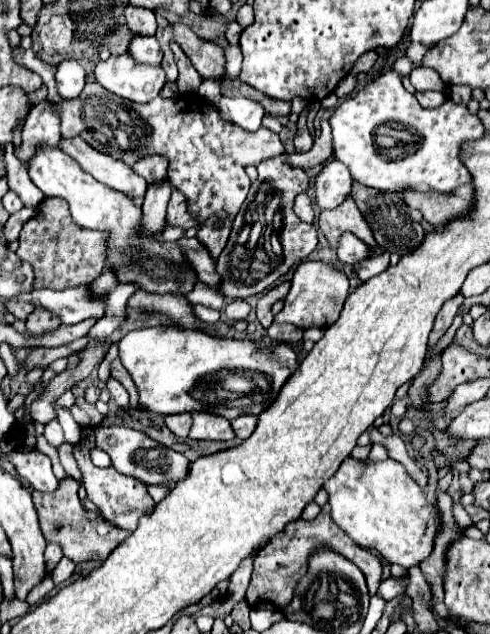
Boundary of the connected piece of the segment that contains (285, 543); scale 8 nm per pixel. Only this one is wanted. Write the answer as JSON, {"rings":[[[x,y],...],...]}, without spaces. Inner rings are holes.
{"rings":[[[321,511],[313,521],[305,521],[305,519],[297,519],[293,523],[289,523],[281,533],[277,533],[267,547],[263,547],[257,557],[255,557],[255,569],[253,569],[253,577],[247,589],[247,597],[245,601],[251,605],[251,609],[271,609],[271,611],[283,611],[289,605],[289,599],[293,597],[297,579],[301,579],[301,575],[307,571],[307,559],[309,555],[319,547],[319,545],[329,545],[331,549],[337,549],[341,555],[347,555],[349,561],[353,561],[367,579],[367,587],[369,587],[369,595],[377,593],[377,587],[381,583],[381,561],[371,553],[365,551],[363,547],[359,547],[357,543],[353,543],[349,539],[349,535],[345,531],[341,531],[329,513]]]}

